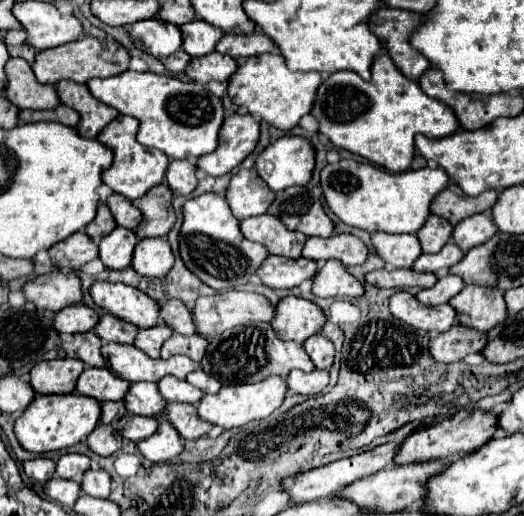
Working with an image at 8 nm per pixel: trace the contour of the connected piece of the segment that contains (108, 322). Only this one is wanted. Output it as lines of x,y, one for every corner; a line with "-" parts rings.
107,313
105,317
101,317
101,321
95,327
95,333
103,339
103,341
117,341
117,343
133,343
135,335
139,333
139,329
135,329
135,325
131,325
129,321
123,321
119,317
111,317
111,313

